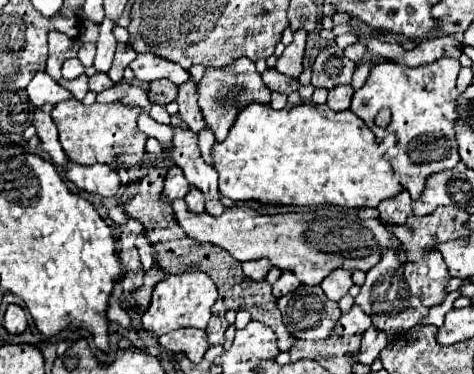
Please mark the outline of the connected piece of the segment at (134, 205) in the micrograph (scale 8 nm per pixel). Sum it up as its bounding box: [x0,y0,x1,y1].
[125,177,175,231]

